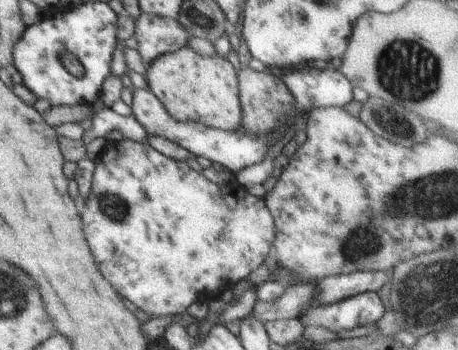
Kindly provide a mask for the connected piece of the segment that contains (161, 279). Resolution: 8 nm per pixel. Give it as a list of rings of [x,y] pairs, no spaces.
[[[121,139],[116,141],[106,140],[105,146],[99,156],[94,160],[95,169],[92,177],[90,195],[86,197],[86,205],[82,211],[82,229],[84,229],[84,237],[88,241],[88,247],[96,259],[96,265],[100,269],[100,273],[104,275],[104,279],[128,301],[132,301],[134,305],[138,305],[138,309],[142,309],[144,313],[152,315],[152,317],[170,317],[172,314],[181,315],[186,309],[200,297],[206,295],[218,295],[224,289],[233,287],[250,275],[254,269],[260,267],[268,255],[273,250],[273,243],[276,239],[276,227],[274,218],[268,211],[265,204],[265,198],[257,198],[251,192],[246,193],[244,198],[236,198],[235,194],[230,194],[225,189],[225,184],[212,182],[202,172],[194,171],[188,166],[186,161],[174,161],[169,155],[165,155],[156,151],[151,145],[140,144],[132,140]]]

